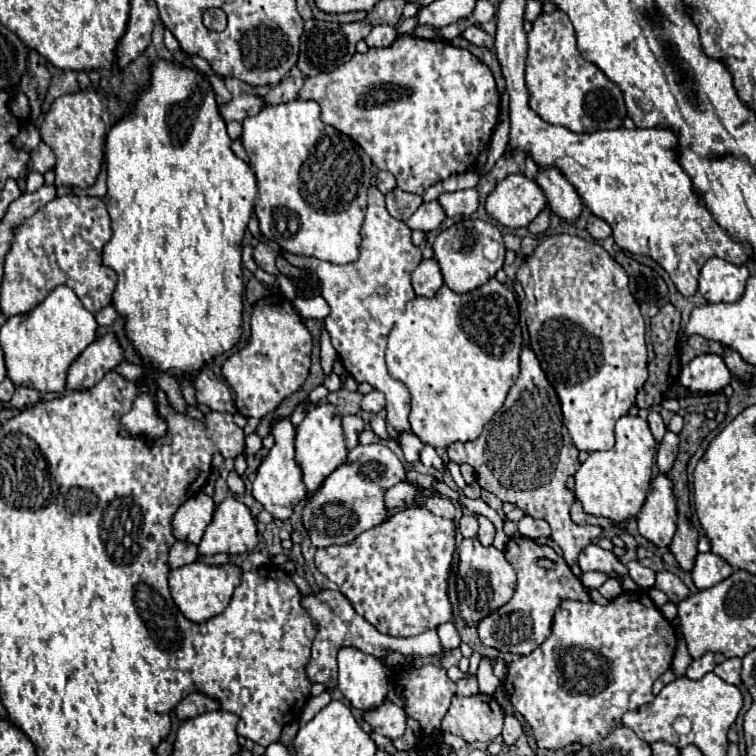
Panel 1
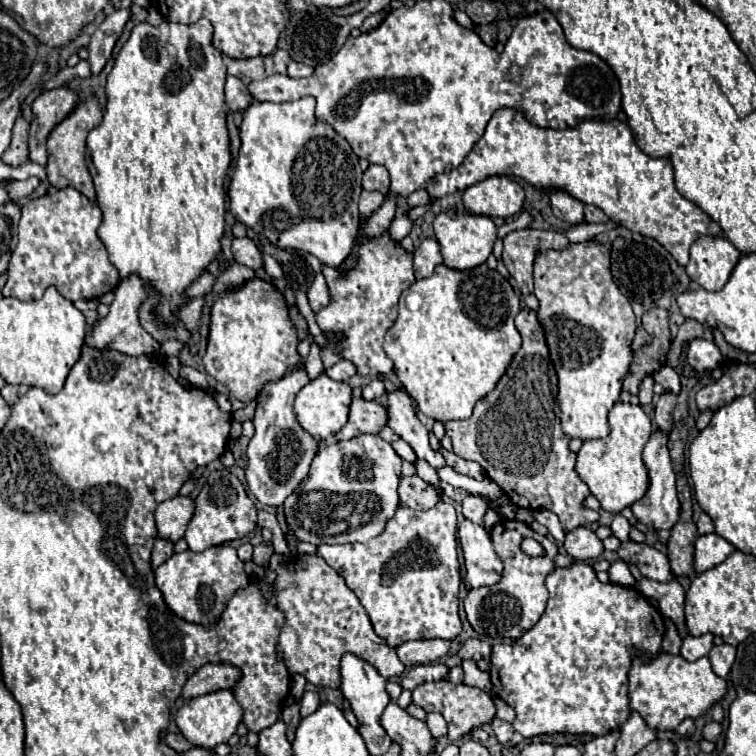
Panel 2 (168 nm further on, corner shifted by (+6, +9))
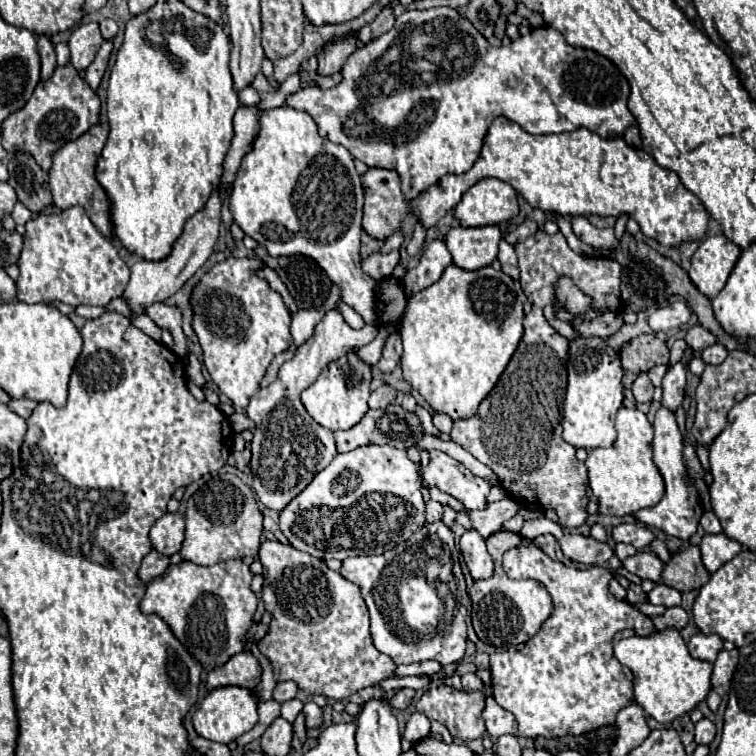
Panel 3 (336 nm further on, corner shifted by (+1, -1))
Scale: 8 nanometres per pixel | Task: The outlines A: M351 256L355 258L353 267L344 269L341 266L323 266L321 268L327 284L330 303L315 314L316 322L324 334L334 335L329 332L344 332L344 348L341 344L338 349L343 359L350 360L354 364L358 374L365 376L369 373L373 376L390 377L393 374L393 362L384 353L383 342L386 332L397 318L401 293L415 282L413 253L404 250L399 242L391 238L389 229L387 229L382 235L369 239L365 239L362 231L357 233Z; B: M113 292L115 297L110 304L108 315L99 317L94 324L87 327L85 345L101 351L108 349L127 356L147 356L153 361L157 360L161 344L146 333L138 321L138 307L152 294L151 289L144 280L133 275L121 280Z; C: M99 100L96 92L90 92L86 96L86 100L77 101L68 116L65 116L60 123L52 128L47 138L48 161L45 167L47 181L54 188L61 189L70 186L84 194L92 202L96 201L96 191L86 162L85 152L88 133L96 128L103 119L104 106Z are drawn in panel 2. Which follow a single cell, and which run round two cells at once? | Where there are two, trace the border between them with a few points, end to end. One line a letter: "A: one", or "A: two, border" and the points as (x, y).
A: one
B: one
C: one

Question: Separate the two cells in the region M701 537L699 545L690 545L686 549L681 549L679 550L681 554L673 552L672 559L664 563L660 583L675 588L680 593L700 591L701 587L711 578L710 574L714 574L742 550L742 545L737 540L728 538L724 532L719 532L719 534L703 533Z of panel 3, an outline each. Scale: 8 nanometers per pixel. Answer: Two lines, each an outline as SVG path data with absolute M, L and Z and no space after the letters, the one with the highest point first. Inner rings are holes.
M719 532L719 534L703 533L701 537L698 547L705 569L710 574L714 574L723 564L732 560L742 550L742 545L737 540L728 538L724 532Z
M690 545L679 552L681 554L673 552L672 559L664 563L660 583L680 593L700 591L711 578L703 564L700 548L698 545Z

